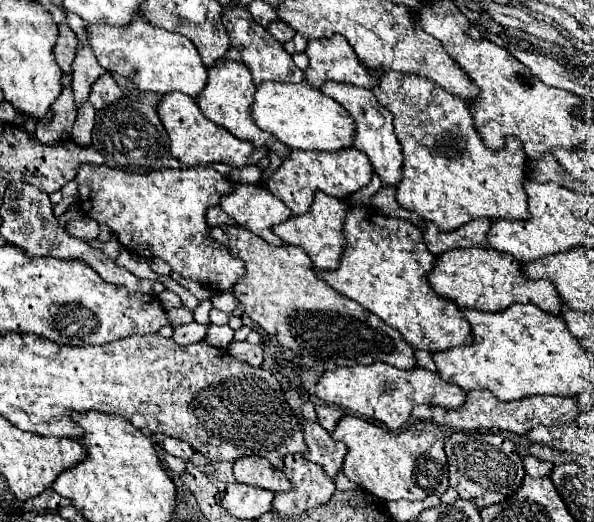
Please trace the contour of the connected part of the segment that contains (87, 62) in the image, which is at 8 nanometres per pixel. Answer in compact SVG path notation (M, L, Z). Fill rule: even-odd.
M78 44L76 50L76 58L72 62L72 92L74 92L74 100L76 100L76 108L80 106L80 102L84 102L88 98L88 90L92 86L92 82L96 80L96 76L102 76L106 70L96 64L96 56L92 54L92 50L86 44Z

